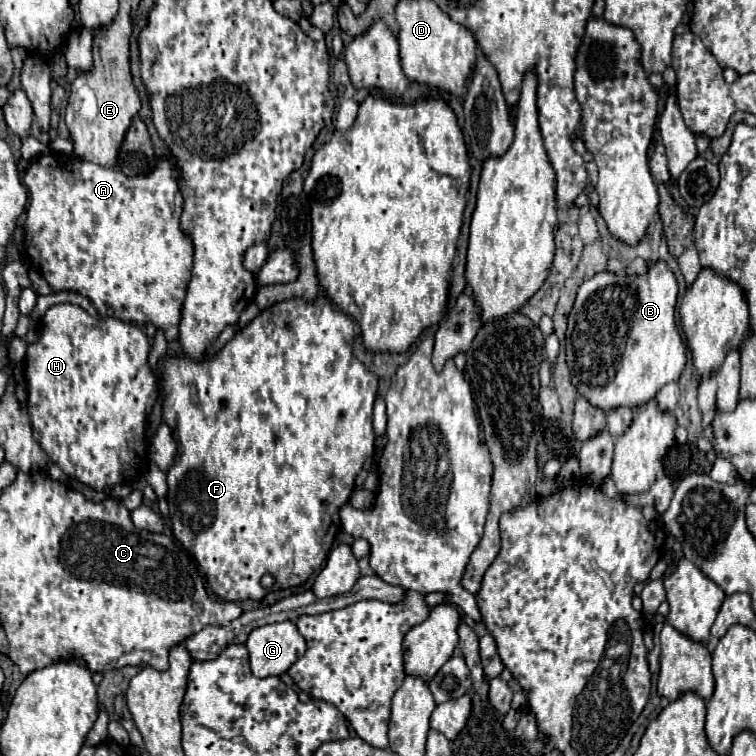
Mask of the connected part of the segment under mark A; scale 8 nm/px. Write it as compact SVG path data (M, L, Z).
M45 152L39 158L35 158L35 162L29 166L23 182L25 182L25 186L29 190L29 198L31 198L29 206L27 206L25 220L24 245L26 254L31 260L32 266L45 276L49 286L55 292L75 290L75 292L91 298L91 302L97 306L97 310L103 318L115 316L115 318L125 320L125 322L153 324L157 330L161 330L165 334L167 342L173 342L179 334L179 308L183 308L183 296L187 292L187 280L191 278L191 264L193 264L191 236L187 232L183 232L181 224L179 224L179 218L183 214L183 192L181 192L181 172L179 172L173 156L165 154L165 156L157 158L157 164L149 174L126 176L117 168L99 166L99 164L93 164L87 160L75 162L73 156L61 156L61 154Z

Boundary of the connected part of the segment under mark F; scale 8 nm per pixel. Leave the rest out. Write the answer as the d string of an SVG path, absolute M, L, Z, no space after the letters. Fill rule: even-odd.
M321 292L315 302L291 298L263 310L259 316L255 316L255 320L251 320L249 326L241 328L213 358L191 360L187 356L173 356L159 362L159 368L163 368L163 384L165 384L163 422L173 422L175 436L179 442L175 464L167 472L167 484L169 484L167 502L171 512L173 534L195 556L207 586L215 592L219 600L229 600L229 602L239 602L247 598L261 600L267 594L267 590L261 586L261 578L267 572L275 576L275 584L273 588L269 588L269 592L299 586L327 558L335 534L341 528L339 506L343 506L349 500L355 486L355 478L375 448L371 412L373 412L373 402L377 398L377 378L353 356L353 338L355 338L353 318L337 310L331 304L331 300Z

